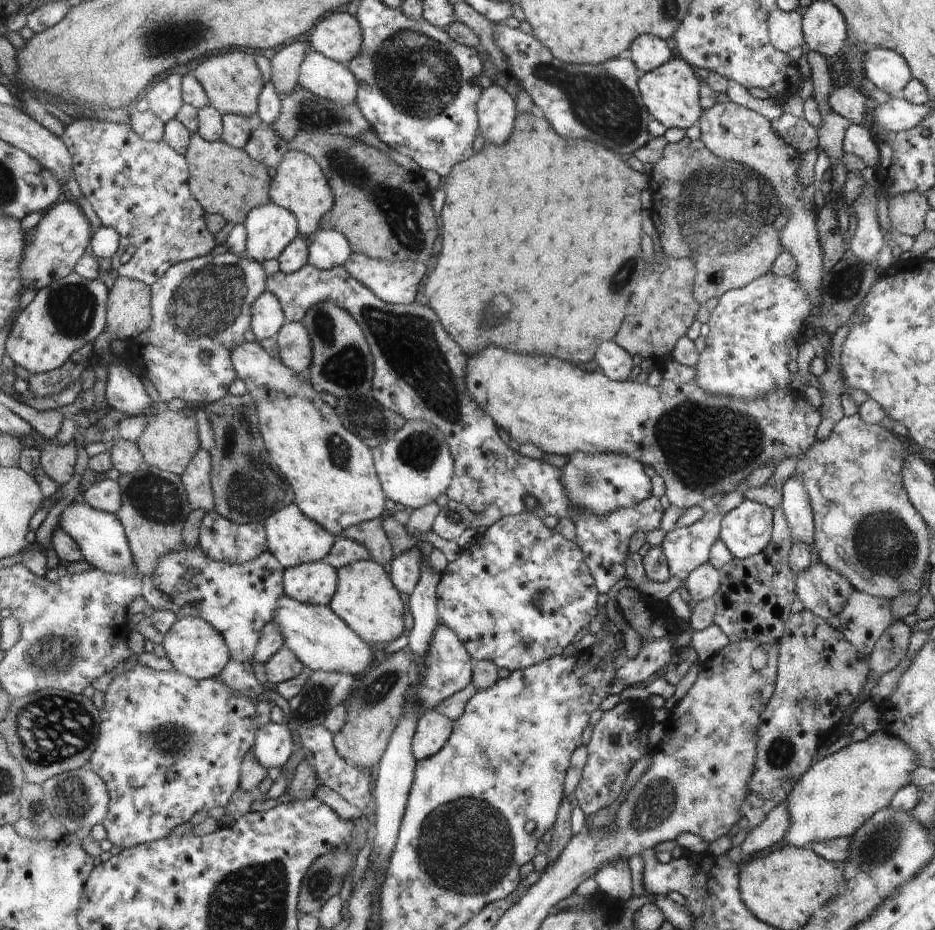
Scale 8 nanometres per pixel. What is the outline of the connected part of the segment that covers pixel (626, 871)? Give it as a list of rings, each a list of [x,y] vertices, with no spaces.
[[[622,859],[618,863],[612,863],[601,869],[593,878],[598,883],[598,890],[604,892],[612,899],[622,901],[629,900],[632,895],[632,877],[628,859]]]

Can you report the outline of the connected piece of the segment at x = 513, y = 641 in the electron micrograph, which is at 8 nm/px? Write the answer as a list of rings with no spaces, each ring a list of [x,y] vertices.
[[[526,511],[517,515],[506,515],[504,519],[497,520],[491,524],[482,535],[477,535],[468,548],[462,548],[459,552],[459,558],[452,561],[452,569],[448,570],[448,565],[443,569],[437,586],[437,613],[442,621],[455,636],[461,640],[464,648],[474,661],[489,660],[493,662],[499,669],[508,668],[510,671],[524,670],[526,667],[532,667],[535,664],[562,654],[564,648],[574,640],[574,636],[584,629],[588,622],[592,622],[592,618],[599,614],[598,610],[598,592],[596,592],[596,580],[593,573],[589,572],[589,565],[586,556],[581,548],[571,540],[564,538],[557,530],[550,530],[542,523],[542,518],[536,516],[530,511]]]

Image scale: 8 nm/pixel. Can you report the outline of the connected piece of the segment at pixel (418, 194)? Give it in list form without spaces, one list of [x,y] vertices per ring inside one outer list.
[[[302,131],[288,142],[289,150],[308,153],[322,169],[333,195],[332,208],[320,219],[320,228],[339,230],[350,243],[354,253],[362,253],[374,259],[387,261],[412,261],[424,263],[430,260],[432,244],[438,236],[438,220],[432,212],[430,192],[422,178],[423,172],[410,174],[404,167],[394,164],[380,150],[358,142],[358,138],[344,135],[318,134]]]

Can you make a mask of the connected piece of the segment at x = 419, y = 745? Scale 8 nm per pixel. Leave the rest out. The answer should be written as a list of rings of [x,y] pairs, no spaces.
[[[424,711],[420,714],[411,745],[416,760],[434,756],[453,734],[454,720],[438,711]]]

